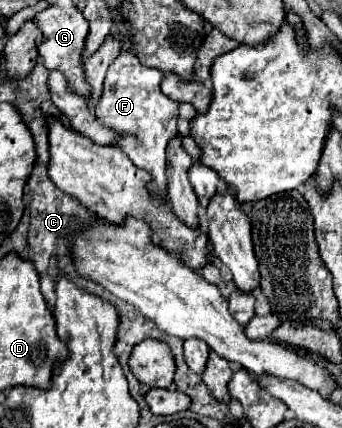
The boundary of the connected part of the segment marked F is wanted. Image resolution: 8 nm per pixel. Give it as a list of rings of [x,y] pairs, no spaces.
[[[131,47],[119,53],[119,57],[111,63],[105,83],[103,83],[103,95],[99,97],[95,105],[95,115],[111,125],[113,129],[119,129],[123,133],[123,141],[119,141],[119,149],[123,149],[129,159],[141,167],[147,169],[153,177],[153,183],[149,189],[157,197],[167,197],[167,179],[165,179],[165,149],[171,137],[175,137],[177,131],[177,117],[179,117],[179,103],[171,101],[161,91],[163,73],[157,69],[141,65],[139,57],[133,53]]]

